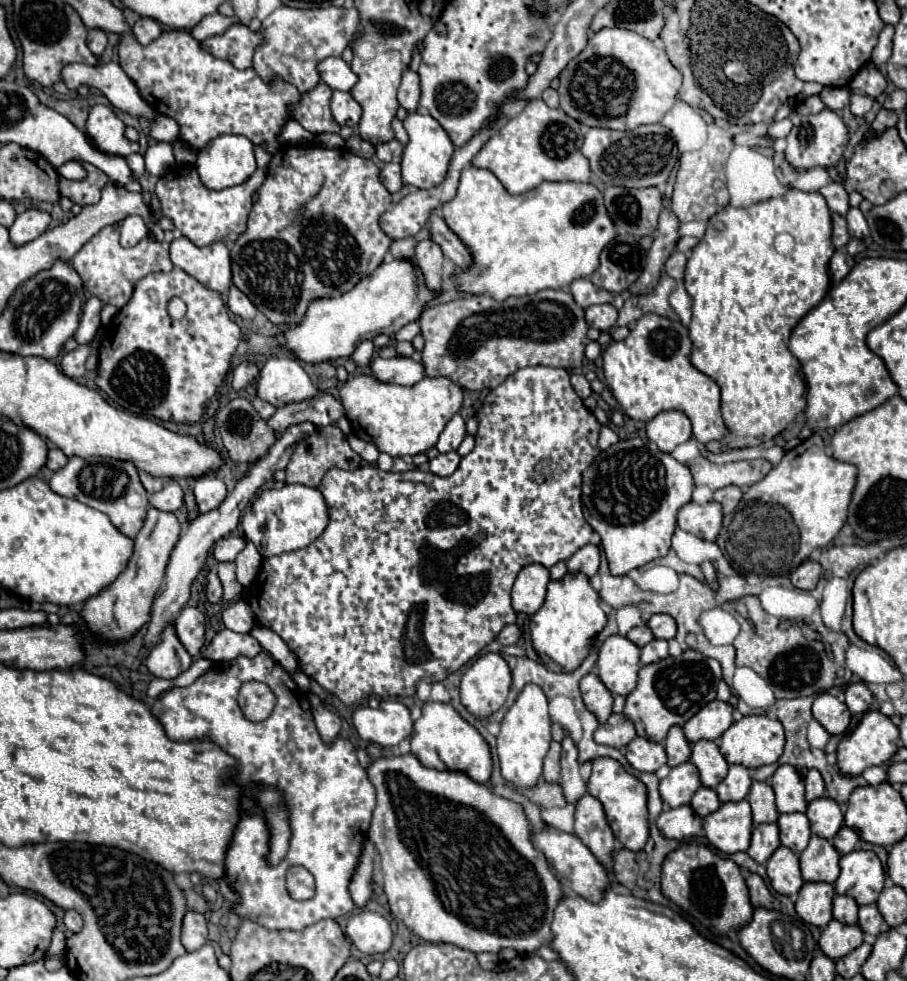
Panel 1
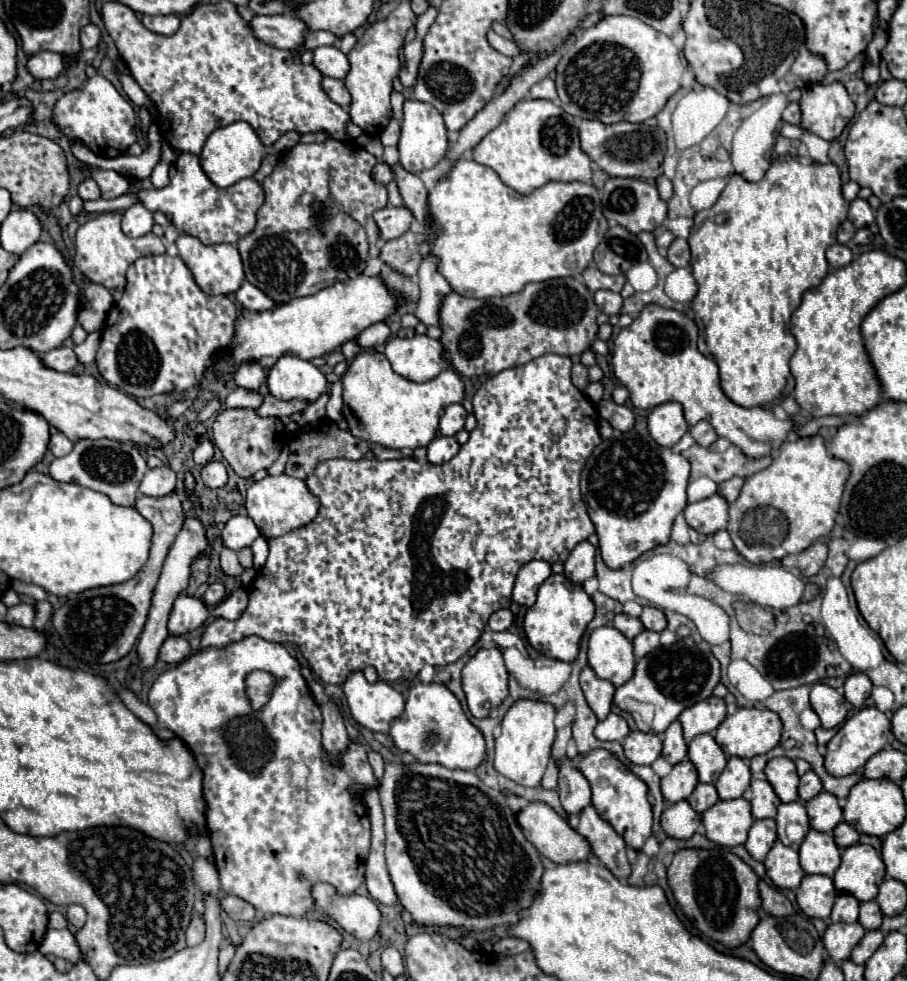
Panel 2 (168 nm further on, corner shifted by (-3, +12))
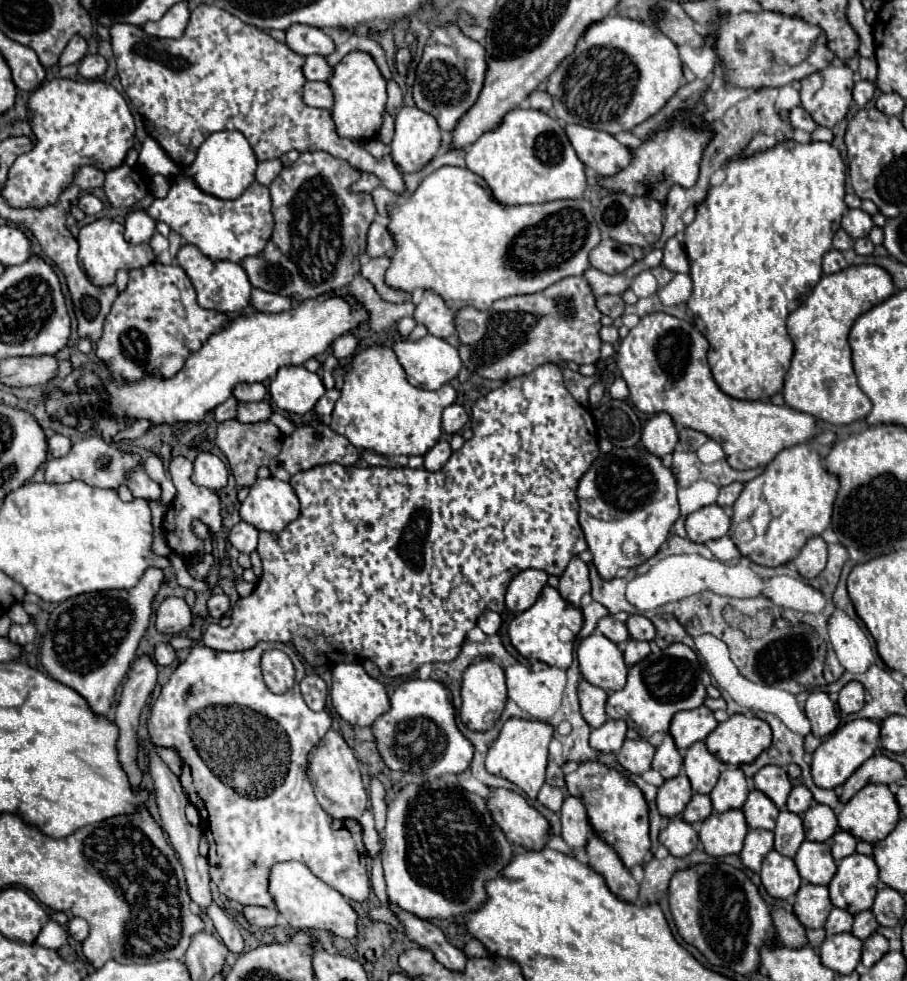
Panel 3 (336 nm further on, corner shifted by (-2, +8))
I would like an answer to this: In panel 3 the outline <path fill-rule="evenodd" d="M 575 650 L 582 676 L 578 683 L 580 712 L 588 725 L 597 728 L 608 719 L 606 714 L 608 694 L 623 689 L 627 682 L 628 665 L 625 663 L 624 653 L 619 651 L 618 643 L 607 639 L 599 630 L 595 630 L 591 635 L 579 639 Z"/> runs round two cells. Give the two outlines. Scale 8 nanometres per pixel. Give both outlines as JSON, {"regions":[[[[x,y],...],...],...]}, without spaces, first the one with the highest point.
{"regions":[[[[599,630],[576,643],[581,676],[591,685],[601,687],[608,694],[623,689],[627,682],[628,665],[618,643],[607,639]]],[[[584,678],[578,683],[578,699],[580,703],[580,712],[583,719],[592,728],[600,727],[608,717],[606,714],[608,693],[601,687],[591,685]]]]}

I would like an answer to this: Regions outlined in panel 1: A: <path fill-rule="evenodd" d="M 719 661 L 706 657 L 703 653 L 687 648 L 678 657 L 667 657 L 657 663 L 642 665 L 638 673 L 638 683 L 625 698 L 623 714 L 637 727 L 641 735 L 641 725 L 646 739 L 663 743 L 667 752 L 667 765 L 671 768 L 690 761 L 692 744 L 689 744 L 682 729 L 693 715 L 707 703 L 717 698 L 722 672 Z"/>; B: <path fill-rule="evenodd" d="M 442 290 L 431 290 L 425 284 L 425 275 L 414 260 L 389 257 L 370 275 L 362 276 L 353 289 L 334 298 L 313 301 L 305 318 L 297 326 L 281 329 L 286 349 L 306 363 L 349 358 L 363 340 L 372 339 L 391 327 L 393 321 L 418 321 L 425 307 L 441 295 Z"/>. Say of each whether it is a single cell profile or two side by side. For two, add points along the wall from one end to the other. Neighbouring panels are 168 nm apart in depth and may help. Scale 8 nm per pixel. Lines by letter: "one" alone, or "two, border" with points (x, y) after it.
A: two, border (681, 726), (678, 724), (673, 725), (666, 733), (663, 742)
B: one

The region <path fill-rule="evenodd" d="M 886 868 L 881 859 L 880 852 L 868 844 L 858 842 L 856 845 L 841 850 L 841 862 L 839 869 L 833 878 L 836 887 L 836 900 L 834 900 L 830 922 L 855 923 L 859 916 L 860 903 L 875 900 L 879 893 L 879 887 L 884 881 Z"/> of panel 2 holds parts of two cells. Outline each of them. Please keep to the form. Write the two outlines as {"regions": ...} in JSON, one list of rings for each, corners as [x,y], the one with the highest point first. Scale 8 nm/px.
{"regions":[[[[858,842],[841,850],[841,862],[833,883],[837,894],[851,894],[863,903],[875,900],[885,876],[886,868],[880,852],[871,845]]],[[[839,893],[834,900],[830,922],[855,923],[859,916],[860,903],[848,893]]]]}

